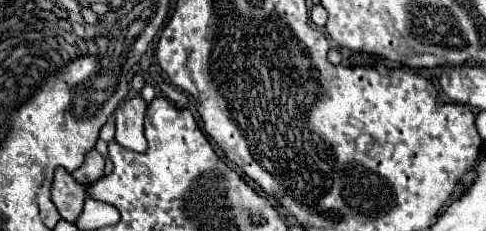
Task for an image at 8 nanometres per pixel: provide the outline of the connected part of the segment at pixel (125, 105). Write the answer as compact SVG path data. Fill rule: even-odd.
M136 96L130 100L124 100L120 108L116 108L116 142L134 152L144 152L148 148L148 142L144 138L144 112L146 102Z

